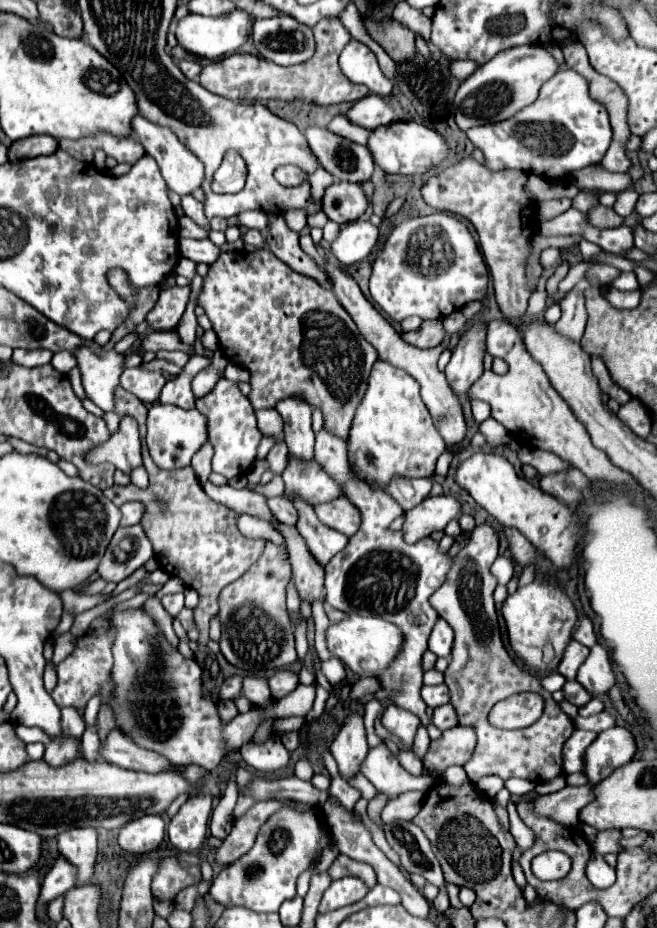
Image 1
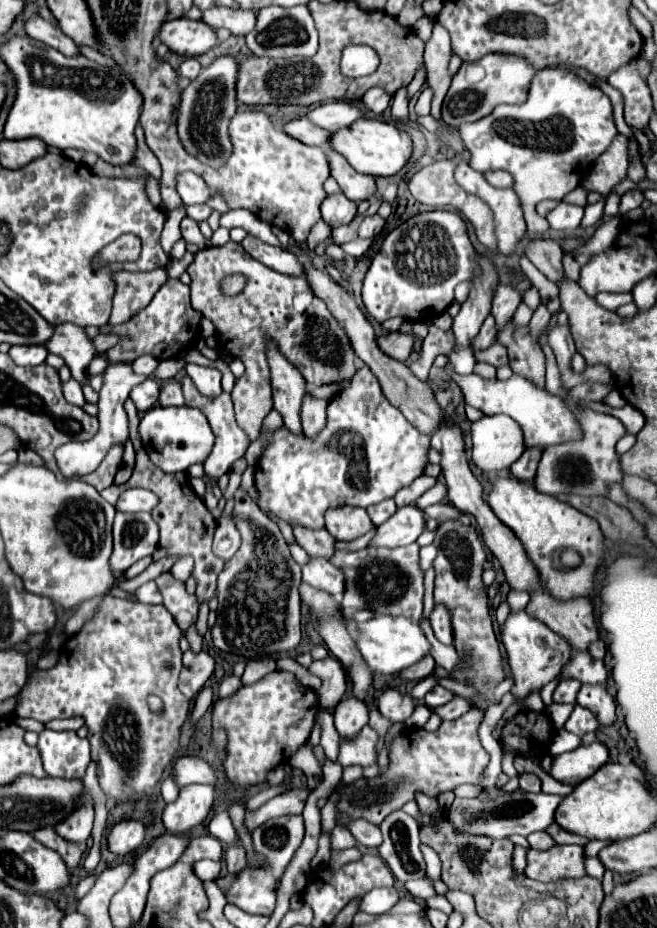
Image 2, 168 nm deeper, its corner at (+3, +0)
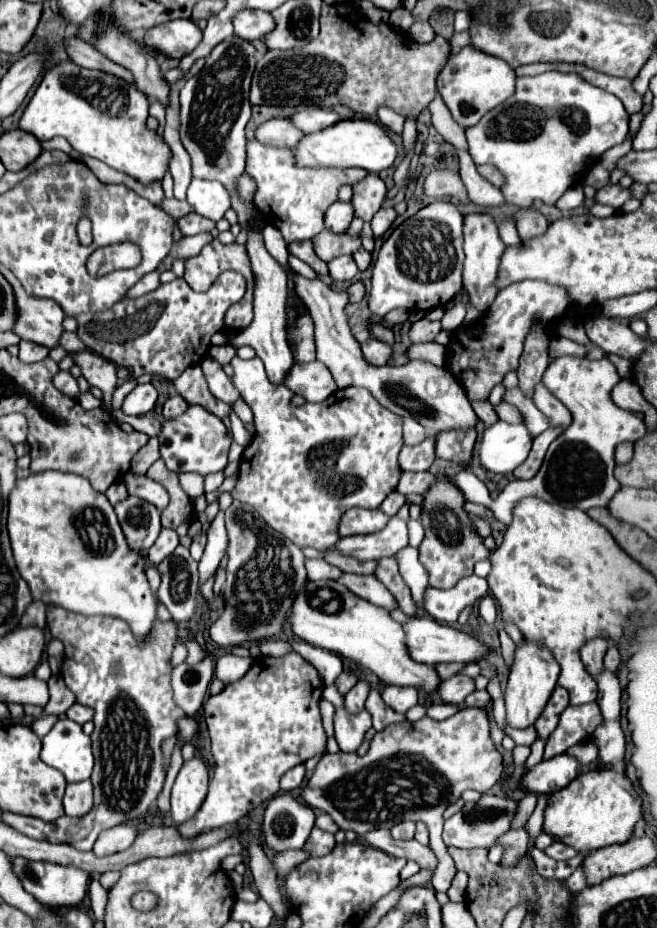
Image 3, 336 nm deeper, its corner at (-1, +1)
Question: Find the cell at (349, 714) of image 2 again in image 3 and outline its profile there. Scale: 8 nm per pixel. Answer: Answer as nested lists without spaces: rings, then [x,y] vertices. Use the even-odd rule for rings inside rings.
[[[359,681],[347,695],[345,695],[345,707],[349,713],[357,713],[365,709],[365,699],[369,697],[371,683],[369,681]]]

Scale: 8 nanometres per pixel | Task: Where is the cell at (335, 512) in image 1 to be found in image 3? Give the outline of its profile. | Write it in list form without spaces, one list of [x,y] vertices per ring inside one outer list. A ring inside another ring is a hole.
[[[353,507],[343,515],[343,519],[339,523],[339,533],[341,533],[341,537],[357,535],[357,533],[365,535],[365,533],[381,531],[387,521],[389,521],[389,517],[381,509]]]

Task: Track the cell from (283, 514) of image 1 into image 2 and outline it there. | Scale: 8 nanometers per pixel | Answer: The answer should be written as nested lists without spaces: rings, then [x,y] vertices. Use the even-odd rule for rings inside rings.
[[[293,524],[293,534],[295,540],[305,548],[305,552],[309,556],[325,556],[329,558],[333,554],[333,536],[329,536],[329,532],[325,528],[313,530],[313,528],[305,528],[301,524]]]

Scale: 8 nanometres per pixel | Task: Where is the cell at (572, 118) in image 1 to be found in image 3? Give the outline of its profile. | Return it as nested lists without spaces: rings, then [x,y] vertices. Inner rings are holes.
[[[545,71],[533,77],[517,77],[515,93],[503,105],[491,109],[477,125],[469,127],[467,141],[475,165],[493,165],[505,175],[505,183],[501,187],[505,201],[515,207],[529,207],[535,199],[553,205],[571,185],[575,185],[577,179],[581,179],[595,165],[599,155],[603,155],[613,145],[623,143],[627,133],[629,113],[615,95],[587,83],[577,73]],[[509,109],[515,109],[517,113],[509,113]],[[539,109],[543,109],[543,119],[539,117]],[[501,117],[507,121],[503,123]]]

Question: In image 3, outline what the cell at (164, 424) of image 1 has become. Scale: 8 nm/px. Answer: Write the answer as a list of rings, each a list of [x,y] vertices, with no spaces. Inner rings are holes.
[[[191,405],[183,415],[171,421],[163,421],[163,429],[159,433],[159,443],[161,443],[161,459],[169,467],[169,471],[181,473],[181,471],[191,471],[199,475],[209,475],[223,471],[227,467],[227,453],[231,447],[231,433],[227,425],[209,413],[201,405]]]

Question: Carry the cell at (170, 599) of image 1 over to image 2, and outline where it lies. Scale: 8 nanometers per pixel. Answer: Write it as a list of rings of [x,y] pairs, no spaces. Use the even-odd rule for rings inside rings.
[[[147,582],[147,584],[143,584],[143,586],[137,590],[137,600],[143,602],[143,604],[161,604],[161,602],[163,602],[163,596],[161,596],[161,592],[157,590],[155,582]]]

